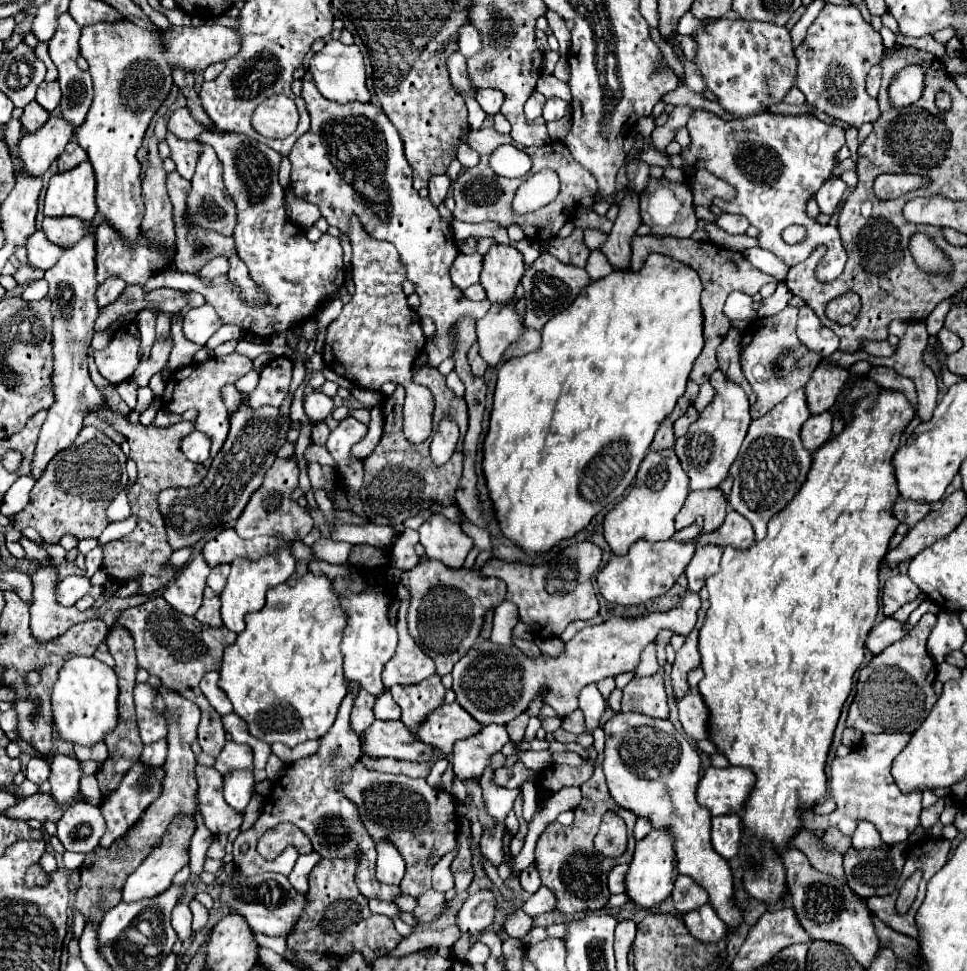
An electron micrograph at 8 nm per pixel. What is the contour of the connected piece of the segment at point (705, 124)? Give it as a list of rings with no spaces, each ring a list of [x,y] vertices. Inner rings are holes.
[[[696,109],[686,125],[692,145],[682,151],[686,177],[694,173],[694,165],[706,167],[712,175],[720,177],[736,189],[732,201],[720,197],[714,205],[724,213],[744,215],[758,233],[758,247],[774,253],[788,267],[804,261],[818,245],[827,247],[824,259],[818,265],[818,279],[830,283],[842,273],[848,259],[842,245],[838,229],[829,224],[819,224],[806,215],[806,201],[814,191],[832,175],[836,165],[836,153],[844,147],[844,129],[838,125],[828,125],[812,115],[772,115],[760,113],[742,121],[724,121],[714,113]],[[799,225],[806,227],[808,235],[798,245],[786,245],[780,237],[784,227]],[[764,241],[778,241],[776,245],[766,245]]]

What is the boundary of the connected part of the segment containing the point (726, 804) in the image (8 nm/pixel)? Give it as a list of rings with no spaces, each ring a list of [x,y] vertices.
[[[708,767],[698,783],[696,799],[712,815],[742,813],[746,795],[754,785],[754,773],[744,767]]]

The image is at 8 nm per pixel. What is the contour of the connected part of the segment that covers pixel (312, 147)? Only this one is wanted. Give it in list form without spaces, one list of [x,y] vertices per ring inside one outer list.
[[[306,71],[302,79],[302,99],[312,117],[310,129],[294,143],[288,159],[292,163],[290,189],[296,197],[320,207],[328,225],[350,235],[350,217],[356,215],[364,231],[380,241],[392,243],[406,267],[408,279],[416,285],[420,297],[418,315],[432,317],[436,325],[434,345],[426,345],[428,363],[438,367],[442,359],[454,355],[452,327],[460,317],[480,319],[490,309],[490,301],[470,301],[450,283],[450,263],[460,253],[450,225],[438,215],[438,209],[412,187],[412,169],[406,163],[404,147],[396,127],[386,119],[380,107],[372,103],[350,103],[338,107],[322,99],[316,83]]]

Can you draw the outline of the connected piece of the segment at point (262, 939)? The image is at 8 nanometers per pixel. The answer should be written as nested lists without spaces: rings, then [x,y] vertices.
[[[254,933],[256,935],[256,941],[272,951],[276,951],[278,955],[284,955],[286,953],[286,939],[282,937],[268,937],[268,935],[262,935],[262,933]]]

